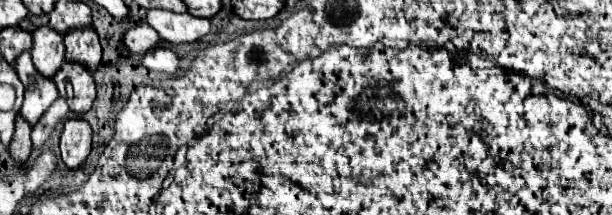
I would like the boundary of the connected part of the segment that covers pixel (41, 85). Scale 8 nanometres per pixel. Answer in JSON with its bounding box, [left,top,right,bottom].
[16,53,58,127]

